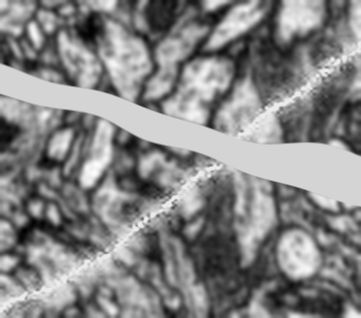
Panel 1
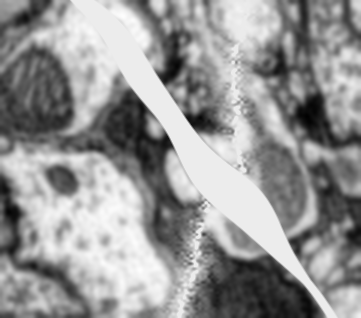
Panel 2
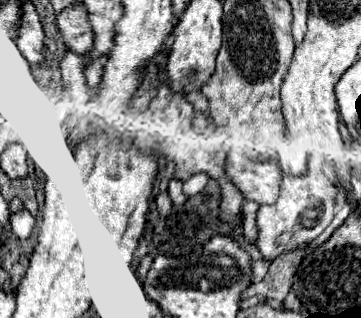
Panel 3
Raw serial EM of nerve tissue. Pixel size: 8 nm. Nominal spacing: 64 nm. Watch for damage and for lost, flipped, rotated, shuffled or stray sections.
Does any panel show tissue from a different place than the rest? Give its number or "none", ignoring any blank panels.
2

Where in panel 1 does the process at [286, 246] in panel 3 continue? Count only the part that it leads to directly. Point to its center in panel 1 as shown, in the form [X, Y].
[299, 257]

